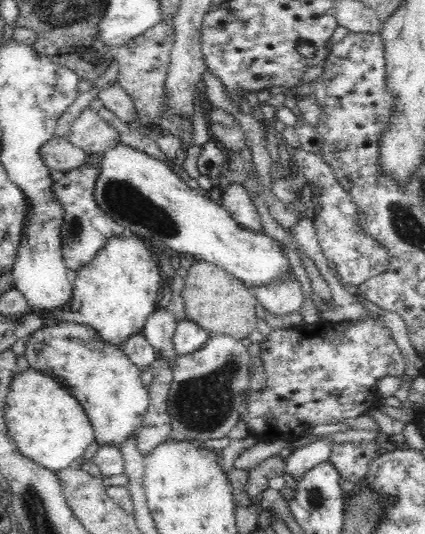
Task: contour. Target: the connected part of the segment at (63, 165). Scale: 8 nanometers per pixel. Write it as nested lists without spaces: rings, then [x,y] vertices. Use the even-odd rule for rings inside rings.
[[[53,136],[45,142],[39,150],[42,160],[49,170],[69,171],[84,165],[89,154],[81,148],[74,146],[65,136]]]

